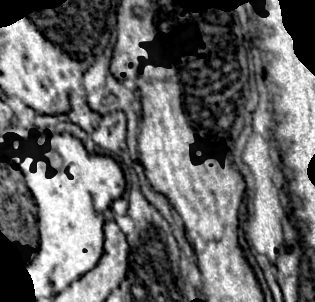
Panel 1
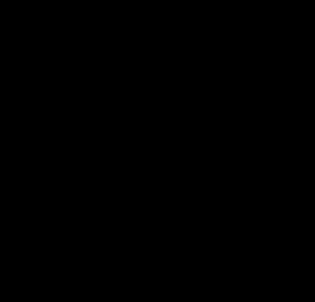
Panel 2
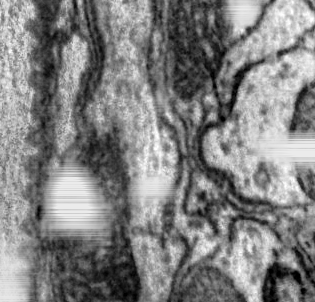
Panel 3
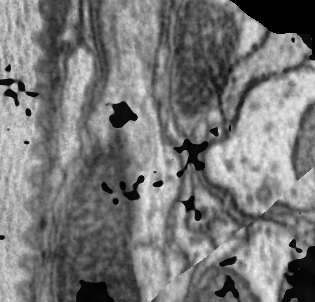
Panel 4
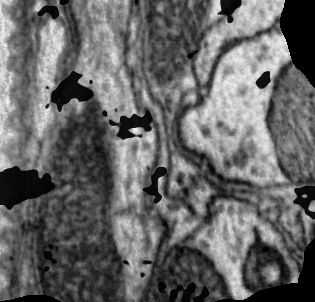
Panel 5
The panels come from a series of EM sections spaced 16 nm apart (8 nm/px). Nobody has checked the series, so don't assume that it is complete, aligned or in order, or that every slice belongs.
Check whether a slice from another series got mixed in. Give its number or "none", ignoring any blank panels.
none

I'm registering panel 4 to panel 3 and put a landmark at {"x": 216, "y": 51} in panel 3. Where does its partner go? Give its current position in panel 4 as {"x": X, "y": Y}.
{"x": 222, "y": 67}

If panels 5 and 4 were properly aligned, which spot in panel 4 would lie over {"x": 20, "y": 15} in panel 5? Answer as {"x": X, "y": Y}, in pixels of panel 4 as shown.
{"x": 48, "y": 42}

